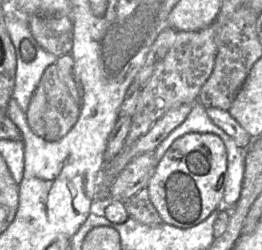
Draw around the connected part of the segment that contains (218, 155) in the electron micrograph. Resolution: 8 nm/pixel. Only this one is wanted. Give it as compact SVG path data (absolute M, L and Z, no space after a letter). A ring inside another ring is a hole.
M187 133L176 139L156 165L147 189L150 201L166 224L190 228L204 221L222 206L227 171L227 151L220 137L212 133Z

